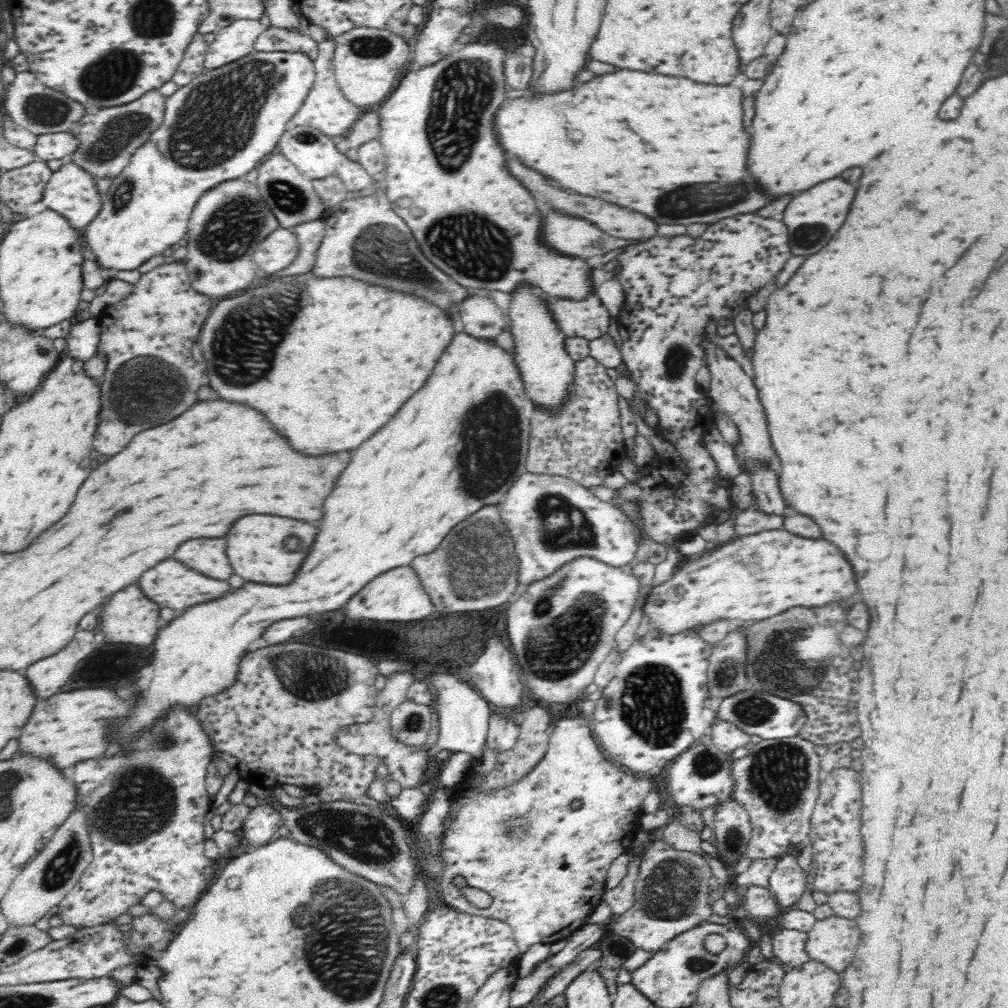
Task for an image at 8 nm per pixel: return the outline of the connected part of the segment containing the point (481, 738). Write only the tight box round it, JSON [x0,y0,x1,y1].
[429,674,492,759]

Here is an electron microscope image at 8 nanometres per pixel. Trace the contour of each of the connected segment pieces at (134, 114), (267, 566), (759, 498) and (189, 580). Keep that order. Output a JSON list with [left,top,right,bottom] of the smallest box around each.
[[70,89,167,178],[228,516,318,586],[752,465,787,515],[140,558,230,612]]

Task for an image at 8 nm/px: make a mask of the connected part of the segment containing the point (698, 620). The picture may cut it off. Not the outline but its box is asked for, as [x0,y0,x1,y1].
[643,528,858,635]

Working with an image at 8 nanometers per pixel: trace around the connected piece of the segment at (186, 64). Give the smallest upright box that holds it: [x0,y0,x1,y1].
[171,32,208,87]

